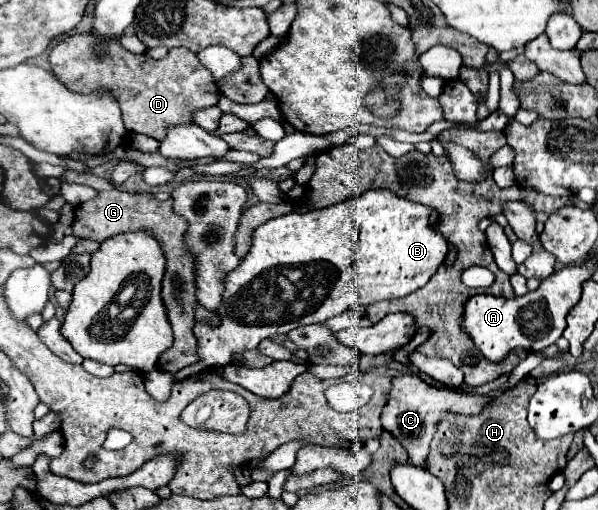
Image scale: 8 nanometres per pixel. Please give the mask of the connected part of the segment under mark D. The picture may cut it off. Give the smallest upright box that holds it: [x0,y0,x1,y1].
[48,35,218,139]

